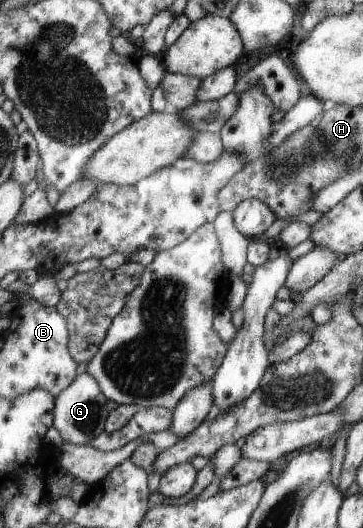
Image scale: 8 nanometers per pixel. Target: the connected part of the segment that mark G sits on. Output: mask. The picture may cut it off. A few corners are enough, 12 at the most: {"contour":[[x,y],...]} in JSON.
{"contour":[[82,372],[54,397],[51,426],[86,445],[109,413],[96,379]]}

